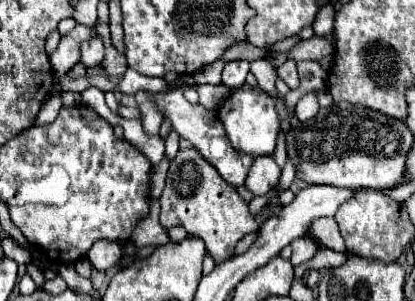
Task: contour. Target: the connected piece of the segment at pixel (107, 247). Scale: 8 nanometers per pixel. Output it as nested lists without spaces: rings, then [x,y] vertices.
[[[99,240],[91,246],[91,250],[87,252],[89,262],[93,264],[93,268],[97,270],[109,270],[113,264],[119,262],[121,258],[121,248],[117,242],[111,240]]]

